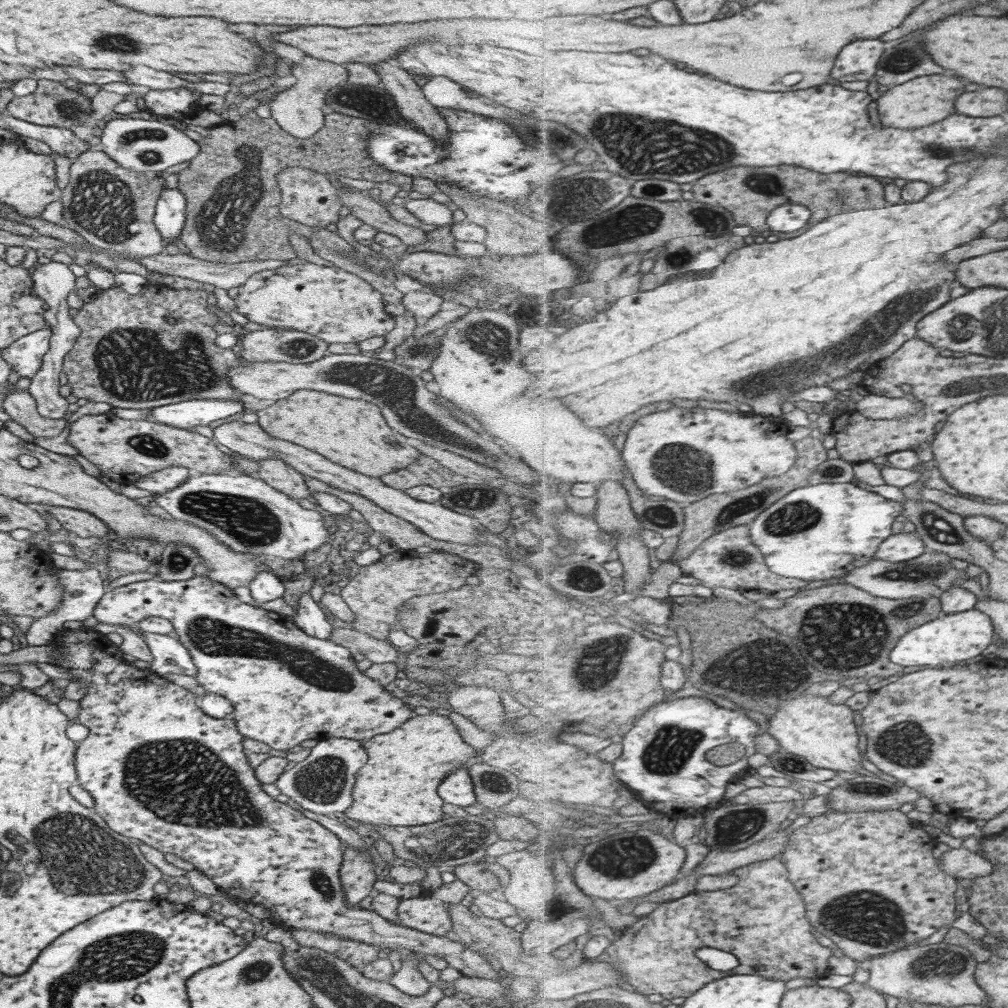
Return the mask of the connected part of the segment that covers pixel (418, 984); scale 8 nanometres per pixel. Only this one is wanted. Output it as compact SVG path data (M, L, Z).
M411 953L402 958L401 967L392 973L392 977L388 980L391 986L397 988L401 992L411 996L421 996L428 991L430 983L428 983L424 976L417 970L416 959L421 958L420 954Z

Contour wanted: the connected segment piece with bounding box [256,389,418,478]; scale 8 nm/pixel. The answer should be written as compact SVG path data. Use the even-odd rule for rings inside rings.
M307 389L296 391L257 410L257 424L272 437L302 446L337 466L371 478L407 468L417 458L414 444L389 428L373 404Z

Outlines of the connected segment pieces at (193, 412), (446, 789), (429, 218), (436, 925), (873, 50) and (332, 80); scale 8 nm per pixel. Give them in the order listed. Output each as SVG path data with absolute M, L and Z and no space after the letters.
M183 400L149 410L146 420L192 430L193 426L209 426L210 422L226 419L243 409L241 402L231 400Z
M470 758L462 766L450 770L449 774L439 783L436 793L444 803L464 807L475 804L476 798L472 791L472 782L467 766L477 762L478 759Z
M410 199L401 204L405 211L409 211L423 224L435 224L438 228L446 228L452 223L451 206L437 203L430 199Z
M455 879L431 891L430 896L400 899L393 923L435 936L451 935L449 905L459 904L470 889Z
M859 39L848 45L837 57L832 81L853 82L875 78L887 46L881 39Z
M307 55L302 57L301 62L292 64L290 74L295 78L295 83L284 91L277 93L277 97L270 101L268 104L270 117L285 133L293 136L296 140L305 140L311 138L323 126L324 102L327 90L345 82L348 74L345 65L317 60Z

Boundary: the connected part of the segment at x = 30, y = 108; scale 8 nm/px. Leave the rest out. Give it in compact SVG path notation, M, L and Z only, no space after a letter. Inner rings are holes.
M39 79L33 92L25 96L13 97L7 103L4 110L13 118L28 122L29 124L68 129L73 125L81 125L91 113L89 98L78 91L78 89L67 89L64 83L61 82Z

